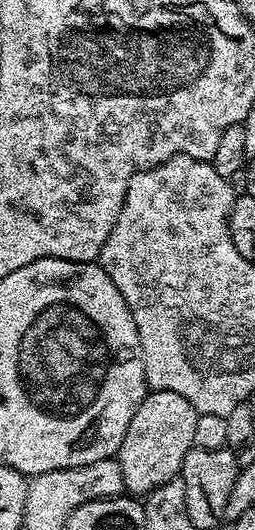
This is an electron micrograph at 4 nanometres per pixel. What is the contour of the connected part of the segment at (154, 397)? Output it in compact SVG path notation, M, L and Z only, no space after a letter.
M155 389L147 392L136 415L132 415L132 423L128 423L128 431L116 454L116 460L124 471L124 483L131 494L151 493L156 487L168 483L172 478L181 474L184 455L188 455L188 451L195 448L194 436L198 415L199 413L194 410L192 403L188 403L188 399L184 399L184 395L176 395L176 391Z

